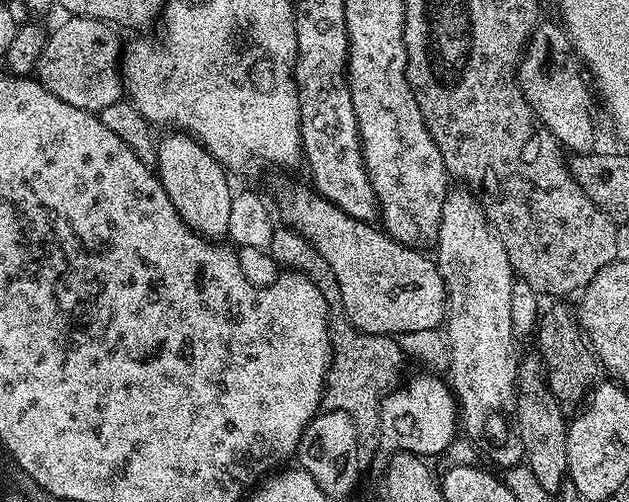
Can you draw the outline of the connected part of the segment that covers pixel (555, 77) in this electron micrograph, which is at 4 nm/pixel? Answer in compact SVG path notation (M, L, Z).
M547 19L540 20L535 30L531 32L531 37L527 40L527 47L523 50L523 58L519 61L517 76L523 98L529 103L535 116L538 117L540 125L557 138L564 150L570 151L572 154L585 153L594 146L591 145L595 141L595 117L591 114L593 93L589 88L588 78L585 76L585 66L580 61L575 48L571 46L571 38L568 37L562 24L555 22L554 25Z

